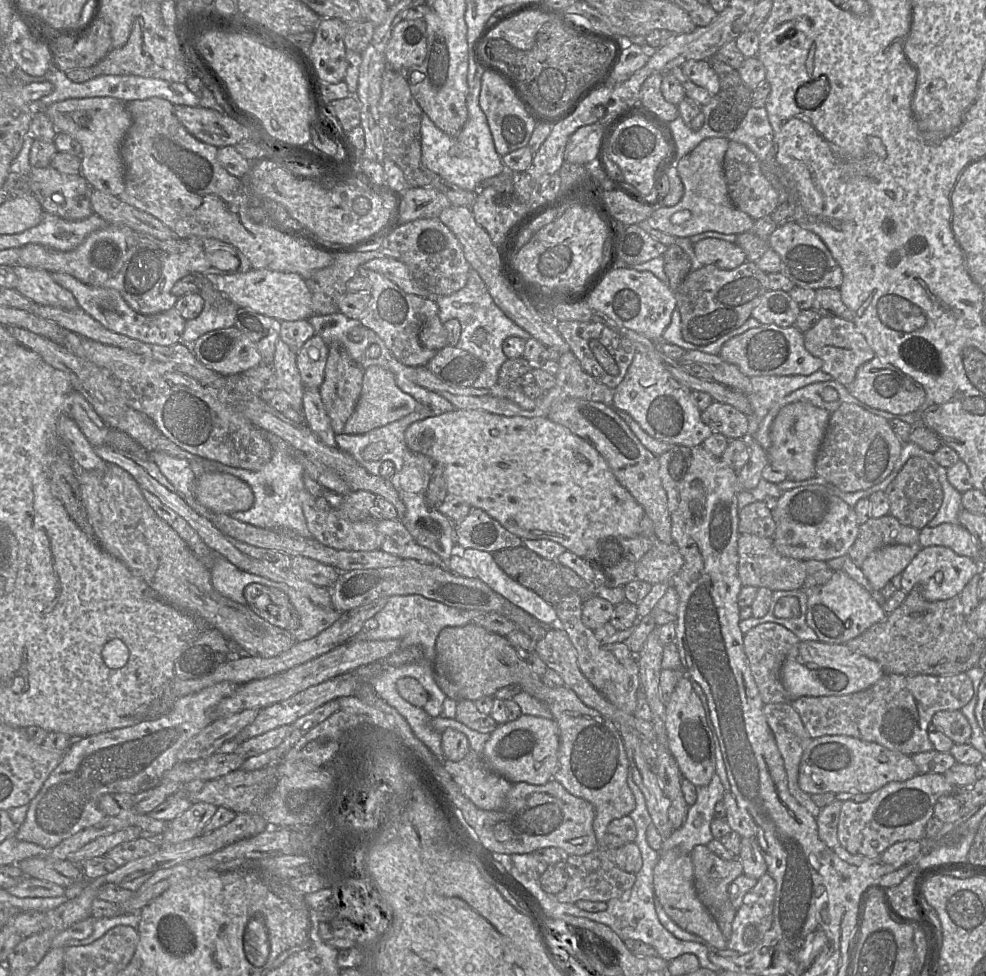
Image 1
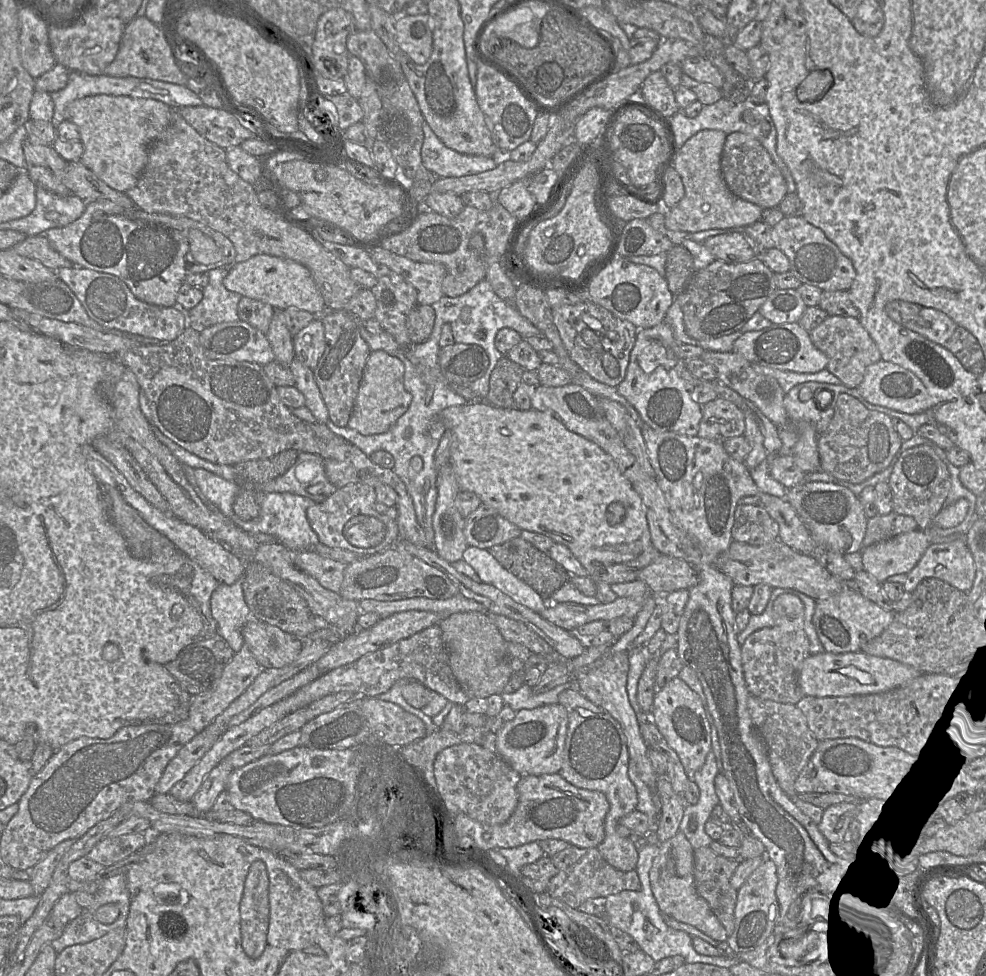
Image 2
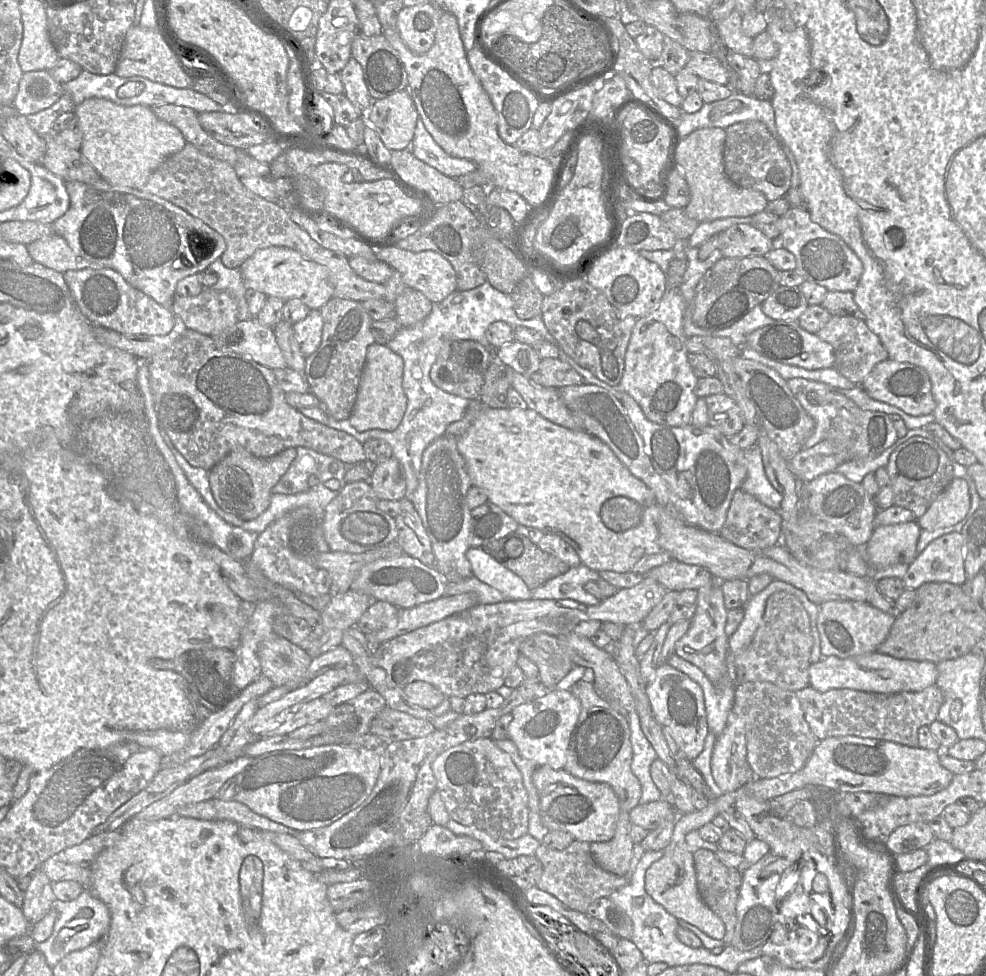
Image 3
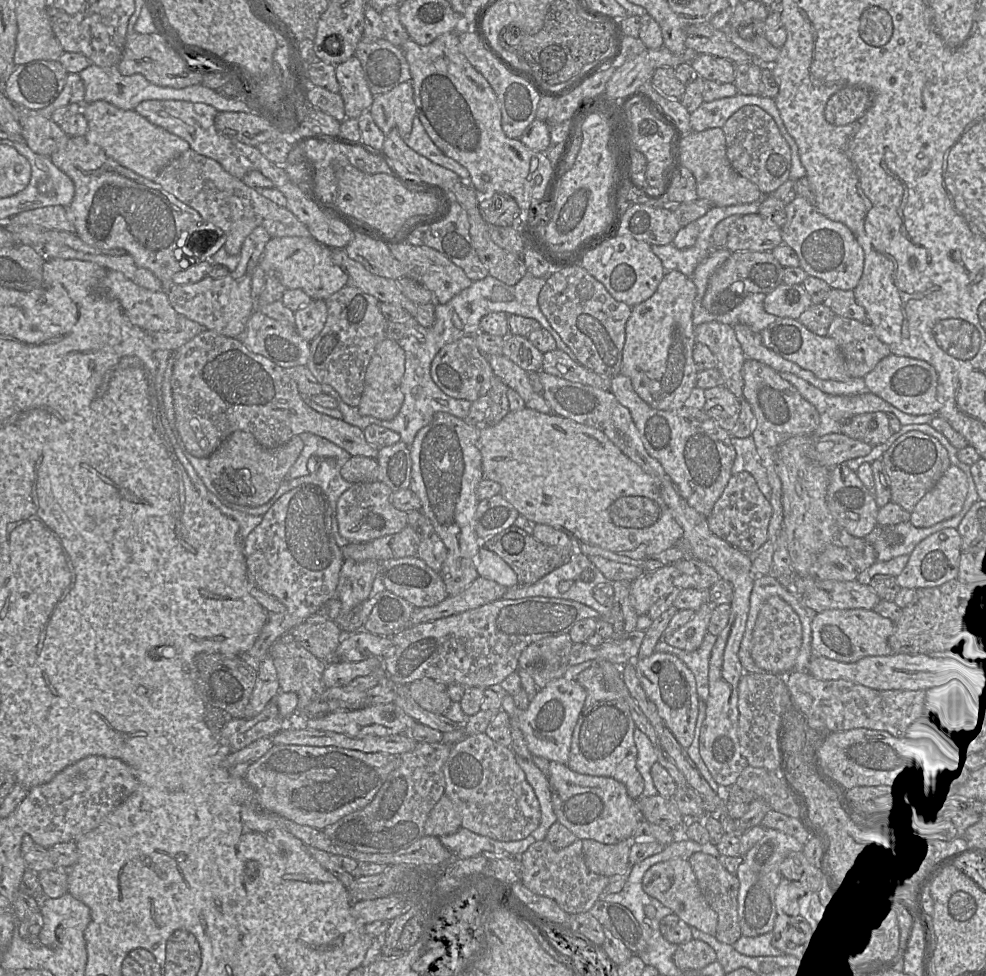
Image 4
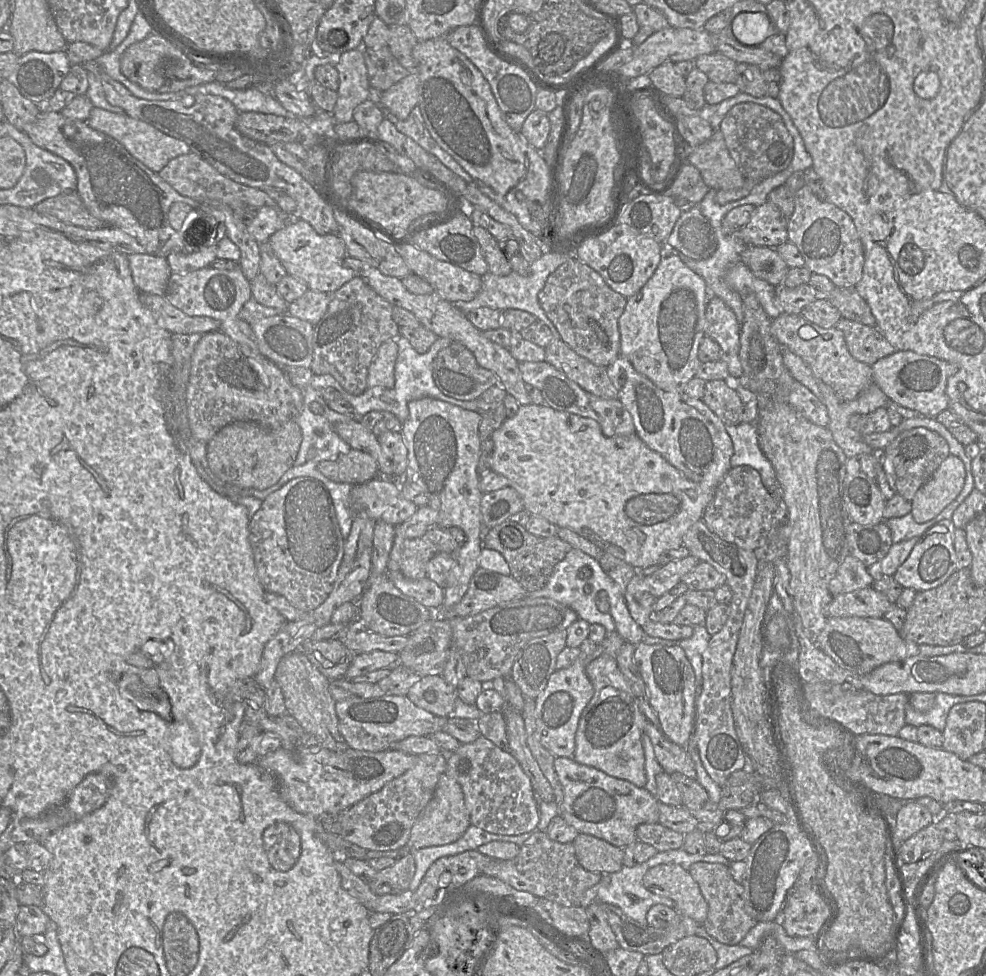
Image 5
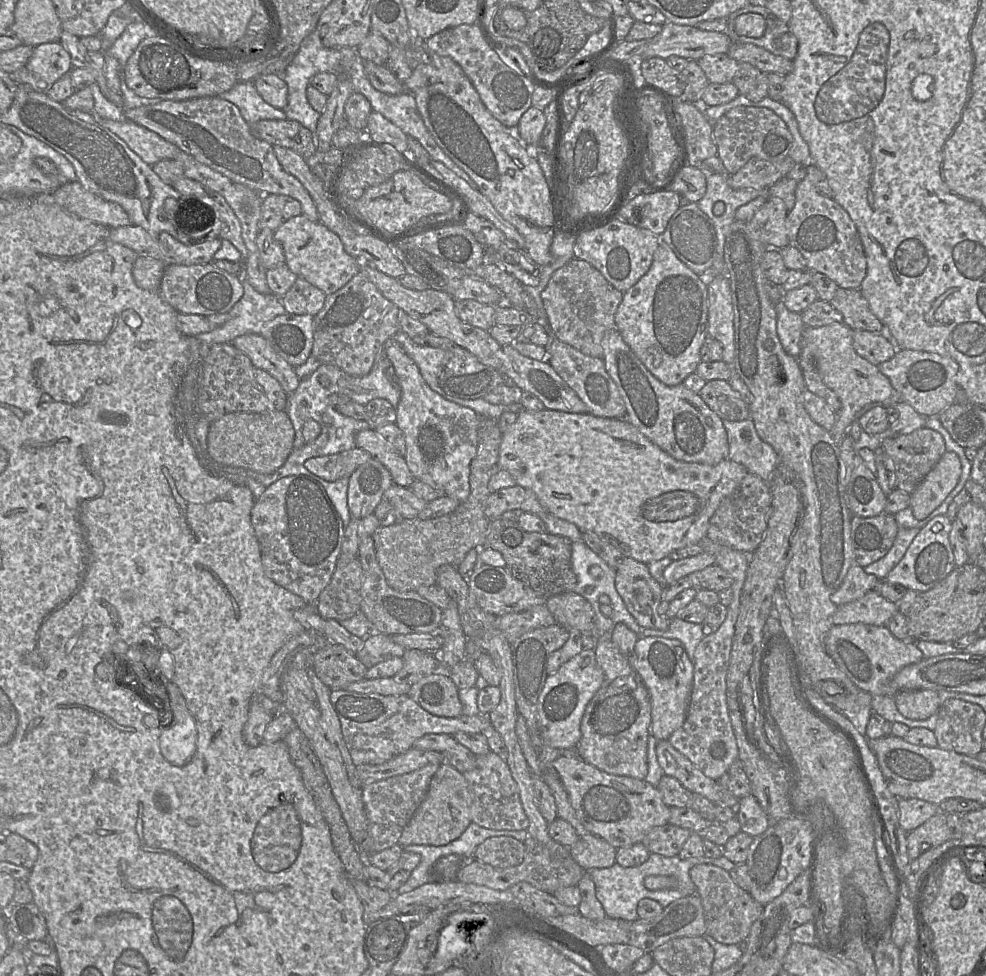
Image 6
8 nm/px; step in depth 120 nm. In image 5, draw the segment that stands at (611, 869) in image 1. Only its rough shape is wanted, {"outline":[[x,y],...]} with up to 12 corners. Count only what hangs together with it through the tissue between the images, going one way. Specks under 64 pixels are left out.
{"outline":[[534,831],[482,874],[566,907],[601,879],[572,843]]}

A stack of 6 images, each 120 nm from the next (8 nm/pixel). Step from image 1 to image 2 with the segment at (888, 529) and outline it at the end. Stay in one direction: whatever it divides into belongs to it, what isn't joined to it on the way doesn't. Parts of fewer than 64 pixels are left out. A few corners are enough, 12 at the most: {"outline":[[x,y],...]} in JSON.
{"outline":[[893,511],[867,521],[862,548],[916,529]]}

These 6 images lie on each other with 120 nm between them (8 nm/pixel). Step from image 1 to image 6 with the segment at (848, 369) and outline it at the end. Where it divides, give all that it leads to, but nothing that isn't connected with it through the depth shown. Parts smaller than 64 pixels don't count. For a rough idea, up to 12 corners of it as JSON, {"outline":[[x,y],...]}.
{"outline":[[854,330],[853,347],[876,366],[897,352],[885,331]]}

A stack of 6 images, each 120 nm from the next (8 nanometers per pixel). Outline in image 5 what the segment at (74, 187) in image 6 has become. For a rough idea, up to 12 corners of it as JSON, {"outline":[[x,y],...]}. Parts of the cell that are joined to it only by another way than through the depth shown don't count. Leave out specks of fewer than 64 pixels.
{"outline":[[77,191],[46,199],[34,209],[84,229],[105,227]]}

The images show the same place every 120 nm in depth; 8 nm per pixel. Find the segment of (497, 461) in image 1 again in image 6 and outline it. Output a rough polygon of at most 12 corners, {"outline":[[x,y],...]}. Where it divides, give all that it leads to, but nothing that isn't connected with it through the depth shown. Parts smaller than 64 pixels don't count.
{"outline":[[522,409],[497,466],[649,564],[749,472],[627,419]]}

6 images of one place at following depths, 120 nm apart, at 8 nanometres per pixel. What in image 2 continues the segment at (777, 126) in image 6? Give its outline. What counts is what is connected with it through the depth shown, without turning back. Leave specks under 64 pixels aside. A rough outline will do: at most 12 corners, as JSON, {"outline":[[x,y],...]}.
{"outline":[[727,135],[721,171],[730,191],[763,210],[787,184],[757,139]]}

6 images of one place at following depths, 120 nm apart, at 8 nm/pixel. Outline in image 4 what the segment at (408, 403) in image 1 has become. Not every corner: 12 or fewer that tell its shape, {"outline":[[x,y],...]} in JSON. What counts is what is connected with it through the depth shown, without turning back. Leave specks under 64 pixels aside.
{"outline":[[380,342],[358,411],[392,420],[404,402],[405,352]]}

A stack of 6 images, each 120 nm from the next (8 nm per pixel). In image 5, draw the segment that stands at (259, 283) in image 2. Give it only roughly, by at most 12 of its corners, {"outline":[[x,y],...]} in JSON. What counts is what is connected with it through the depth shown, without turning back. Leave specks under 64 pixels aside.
{"outline":[[288,218],[268,242],[287,274],[330,294],[354,277],[337,234]]}

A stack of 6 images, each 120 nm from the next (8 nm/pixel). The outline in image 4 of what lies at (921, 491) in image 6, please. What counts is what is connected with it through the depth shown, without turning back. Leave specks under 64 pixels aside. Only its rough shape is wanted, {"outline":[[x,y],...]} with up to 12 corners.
{"outline":[[951,464],[910,521],[928,528],[961,512],[965,472]]}

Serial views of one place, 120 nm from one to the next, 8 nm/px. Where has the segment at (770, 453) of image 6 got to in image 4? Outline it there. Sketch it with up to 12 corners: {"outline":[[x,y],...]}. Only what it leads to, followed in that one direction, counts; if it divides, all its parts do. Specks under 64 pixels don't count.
{"outline":[[752,436],[731,443],[736,458],[732,475],[750,473],[766,499],[771,487]]}

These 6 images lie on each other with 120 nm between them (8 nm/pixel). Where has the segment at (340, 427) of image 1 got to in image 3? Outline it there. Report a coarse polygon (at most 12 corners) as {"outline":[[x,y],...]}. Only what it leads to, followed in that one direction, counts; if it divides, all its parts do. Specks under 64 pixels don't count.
{"outline":[[331,298],[322,340],[305,358],[327,415],[354,409],[373,319],[362,302]]}

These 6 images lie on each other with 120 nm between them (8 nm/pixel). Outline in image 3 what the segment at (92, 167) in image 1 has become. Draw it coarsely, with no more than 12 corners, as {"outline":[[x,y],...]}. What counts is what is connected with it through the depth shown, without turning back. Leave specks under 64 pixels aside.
{"outline":[[76,106],[80,152],[140,190],[186,145],[148,106]]}

